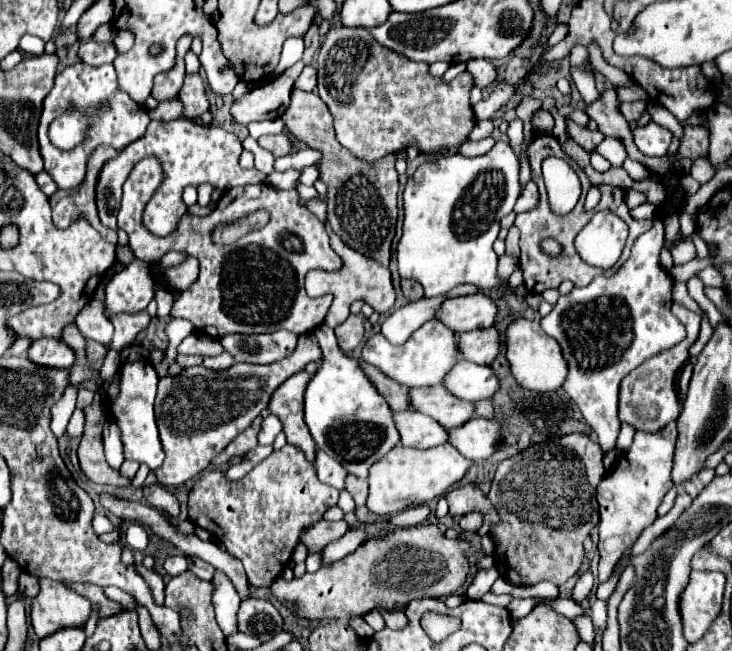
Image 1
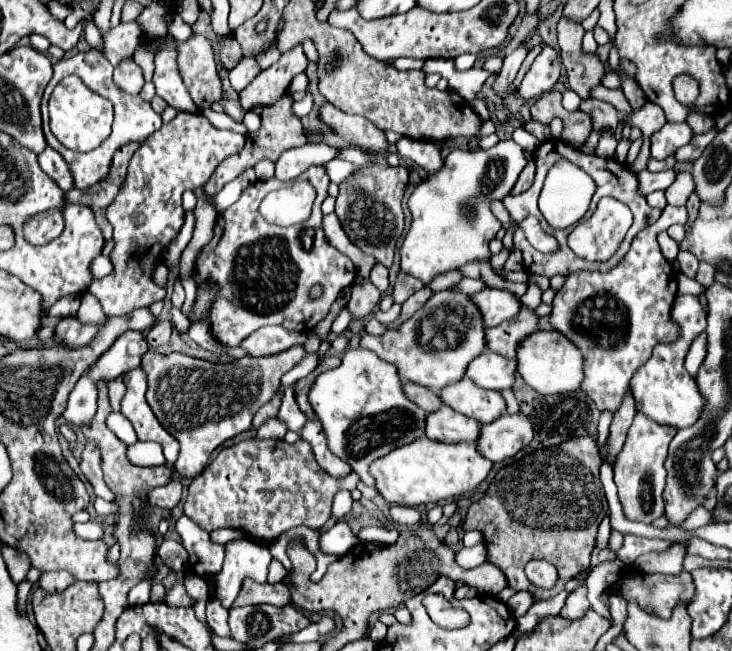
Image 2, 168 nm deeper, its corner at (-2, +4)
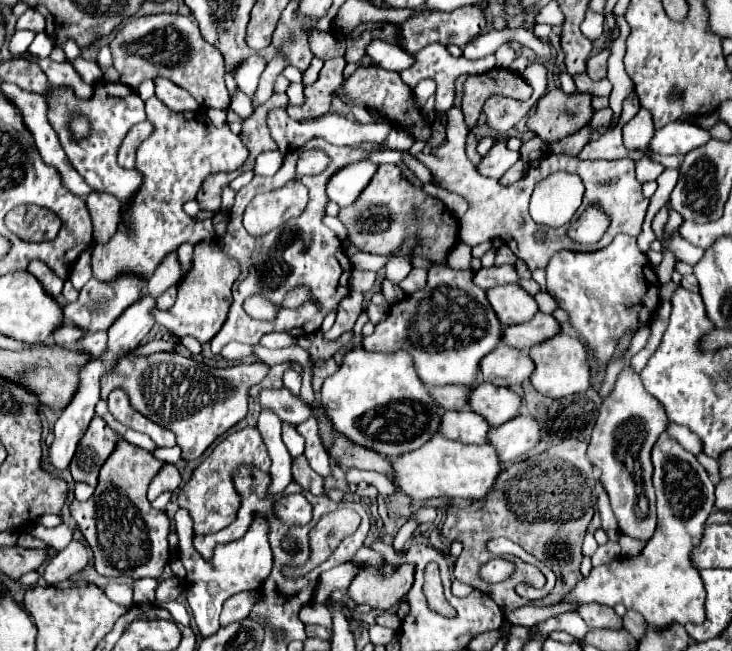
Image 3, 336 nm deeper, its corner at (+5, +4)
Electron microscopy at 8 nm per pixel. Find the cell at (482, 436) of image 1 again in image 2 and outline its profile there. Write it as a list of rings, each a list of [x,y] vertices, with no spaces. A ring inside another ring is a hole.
[[[502,414],[496,422],[482,424],[476,448],[492,462],[502,462],[520,452],[534,436],[532,422],[522,414]]]

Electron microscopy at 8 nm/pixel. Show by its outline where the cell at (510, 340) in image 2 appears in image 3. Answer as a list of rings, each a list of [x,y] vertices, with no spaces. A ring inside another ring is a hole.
[[[537,312],[531,322],[507,326],[503,330],[503,342],[519,350],[529,350],[531,346],[541,344],[557,334],[561,334],[561,324],[551,314]]]

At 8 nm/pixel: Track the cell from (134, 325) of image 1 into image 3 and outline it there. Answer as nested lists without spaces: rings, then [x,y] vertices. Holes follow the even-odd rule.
[[[159,98],[145,102],[147,120],[155,126],[153,134],[137,150],[137,170],[145,176],[139,192],[133,196],[129,210],[119,224],[117,234],[107,244],[97,244],[91,252],[91,272],[97,280],[109,282],[121,272],[135,272],[149,278],[165,254],[181,244],[199,244],[213,240],[211,222],[197,222],[183,212],[183,204],[193,200],[201,182],[209,174],[233,172],[249,156],[241,138],[229,126],[213,126],[199,112],[173,112]]]

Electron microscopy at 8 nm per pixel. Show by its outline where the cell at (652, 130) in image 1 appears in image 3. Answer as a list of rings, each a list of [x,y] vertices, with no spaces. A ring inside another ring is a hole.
[[[673,122],[669,126],[663,126],[655,132],[651,140],[651,150],[657,154],[675,154],[675,156],[685,156],[693,148],[703,146],[705,142],[711,140],[711,134],[693,124],[693,122]]]

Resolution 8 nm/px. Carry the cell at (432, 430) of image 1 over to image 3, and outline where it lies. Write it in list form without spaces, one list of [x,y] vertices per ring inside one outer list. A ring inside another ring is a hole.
[[[467,408],[459,412],[445,412],[439,430],[449,440],[463,444],[485,444],[491,426],[485,422],[485,418],[481,418],[481,414]]]

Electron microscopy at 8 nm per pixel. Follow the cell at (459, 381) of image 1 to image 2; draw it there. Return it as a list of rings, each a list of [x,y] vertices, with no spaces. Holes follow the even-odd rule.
[[[484,350],[478,358],[468,364],[466,376],[476,382],[476,386],[486,390],[506,390],[514,384],[516,360],[502,358],[490,350]]]

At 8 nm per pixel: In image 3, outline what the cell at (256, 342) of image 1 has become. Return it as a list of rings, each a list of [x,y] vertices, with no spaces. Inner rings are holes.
[[[271,332],[271,334],[265,334],[261,338],[261,344],[265,348],[271,348],[271,350],[275,350],[275,348],[287,348],[287,346],[293,346],[295,342],[297,342],[295,338],[291,338],[289,334],[283,334],[283,332]]]

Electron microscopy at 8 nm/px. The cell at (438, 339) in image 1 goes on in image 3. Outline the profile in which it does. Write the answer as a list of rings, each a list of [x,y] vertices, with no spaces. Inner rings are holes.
[[[435,264],[427,272],[427,284],[423,290],[403,298],[401,302],[393,304],[389,316],[375,326],[375,332],[361,340],[365,350],[371,352],[393,352],[405,348],[413,354],[419,378],[427,382],[427,386],[447,386],[447,384],[469,384],[477,380],[479,362],[489,350],[495,350],[501,344],[501,320],[497,318],[495,310],[489,306],[487,292],[473,282],[473,270],[453,270],[445,264]],[[417,334],[419,340],[411,342],[411,336]]]

